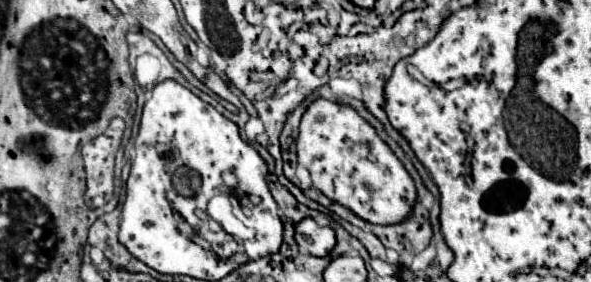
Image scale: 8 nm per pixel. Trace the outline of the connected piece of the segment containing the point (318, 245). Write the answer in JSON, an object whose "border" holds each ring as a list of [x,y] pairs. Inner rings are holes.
{"border":[[[308,218],[296,226],[296,242],[302,252],[322,258],[334,250],[336,236],[332,228],[318,226],[312,218]]]}

